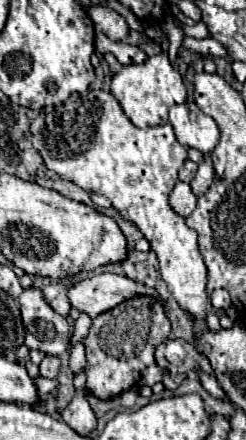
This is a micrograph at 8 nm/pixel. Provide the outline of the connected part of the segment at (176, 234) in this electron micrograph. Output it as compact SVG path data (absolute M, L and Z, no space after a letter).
M88 90L80 96L80 128L62 128L58 130L58 120L54 118L50 108L44 108L42 114L32 122L32 144L42 154L44 164L56 174L72 180L80 188L88 192L96 192L106 196L112 206L122 214L122 218L134 222L144 238L150 242L152 250L160 262L160 274L168 284L172 296L178 300L182 308L186 308L196 318L206 316L206 266L198 252L196 232L188 228L186 218L174 212L170 206L170 192L178 182L178 170L188 158L188 148L182 146L170 124L154 126L154 128L138 128L130 122L130 118L122 112L118 100L108 90Z

